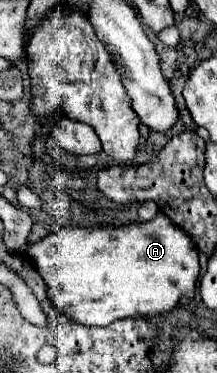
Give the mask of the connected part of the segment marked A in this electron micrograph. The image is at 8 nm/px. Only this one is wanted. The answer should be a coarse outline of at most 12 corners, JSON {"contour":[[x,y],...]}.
{"contour":[[147,223],[64,225],[25,255],[75,323],[193,299],[195,245]]}

